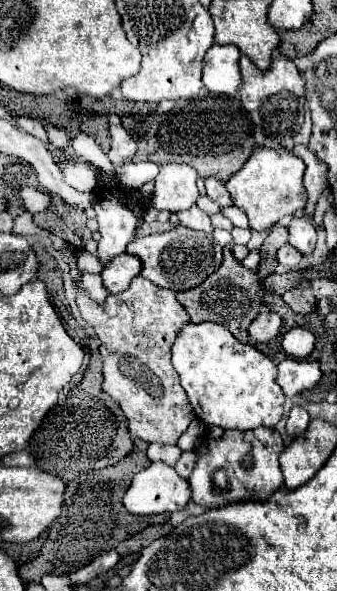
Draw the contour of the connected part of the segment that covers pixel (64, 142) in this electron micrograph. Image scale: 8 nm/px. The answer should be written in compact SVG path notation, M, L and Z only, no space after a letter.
M41 121L41 125L45 127L45 131L47 131L47 137L49 137L49 141L51 141L51 143L55 143L57 147L63 147L63 149L71 151L71 143L69 143L69 135L67 135L67 133L65 133L63 129L57 129L57 127L53 127L53 125L45 123L45 121Z

